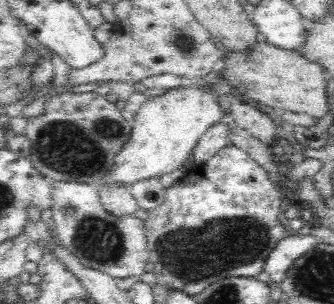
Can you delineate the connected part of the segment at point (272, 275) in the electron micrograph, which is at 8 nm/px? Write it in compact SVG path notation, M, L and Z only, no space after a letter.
M294 235L287 236L272 249L266 257L266 261L262 264L262 273L268 277L267 284L274 287L279 284L285 273L288 271L290 264L302 253L306 253L308 249L312 249L318 243L316 237L310 235Z

